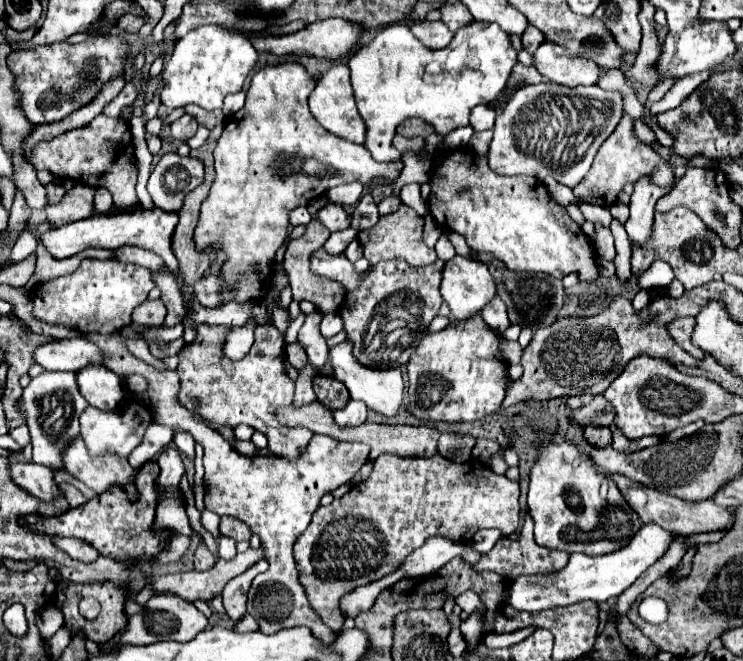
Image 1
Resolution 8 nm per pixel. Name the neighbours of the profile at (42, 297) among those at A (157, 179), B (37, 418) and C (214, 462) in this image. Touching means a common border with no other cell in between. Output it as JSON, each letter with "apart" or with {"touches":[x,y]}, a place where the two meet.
{"A":"apart","B":"apart","C":{"touches":[102,334]}}

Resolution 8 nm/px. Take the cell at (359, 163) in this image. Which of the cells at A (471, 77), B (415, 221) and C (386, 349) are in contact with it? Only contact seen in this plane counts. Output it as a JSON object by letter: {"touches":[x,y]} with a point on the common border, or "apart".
{"A":{"touches":[378,161]},"B":"apart","C":"apart"}

